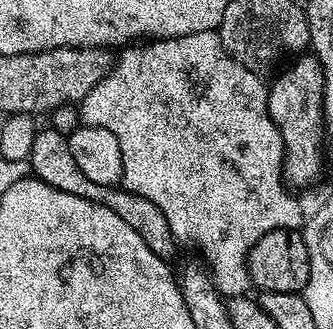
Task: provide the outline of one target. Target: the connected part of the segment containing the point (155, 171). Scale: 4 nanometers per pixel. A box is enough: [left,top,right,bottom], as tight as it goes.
[78,40,284,299]

